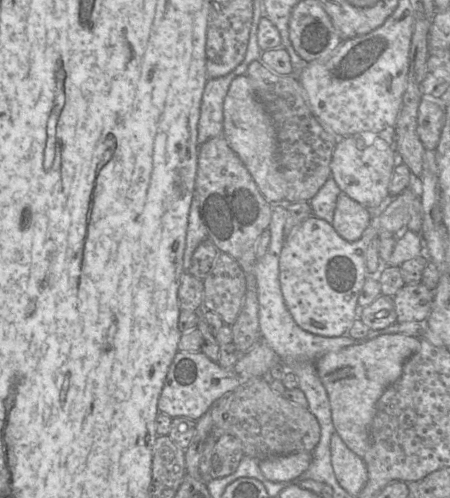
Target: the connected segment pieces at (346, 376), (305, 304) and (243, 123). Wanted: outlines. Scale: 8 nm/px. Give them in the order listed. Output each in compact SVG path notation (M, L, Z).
M384 334L360 345L326 353L316 361L318 375L328 394L335 432L360 458L364 457L370 445L370 426L378 399L399 379L404 363L418 351L419 346L417 337Z
M411 187L406 188L396 197L389 196L388 199L391 200L389 204L380 214L373 215L360 239L354 242L343 239L331 223L314 215L287 234L279 258L279 280L286 307L300 328L325 337L339 337L348 334L348 329L359 317L358 297L367 277L367 248L372 239L379 238L382 231L388 231L395 235L402 233L408 222L408 205L415 197L418 196L415 195Z
M246 75L233 79L223 102L223 136L252 176L265 199L271 204L286 204L286 183L277 159L274 125L256 97Z

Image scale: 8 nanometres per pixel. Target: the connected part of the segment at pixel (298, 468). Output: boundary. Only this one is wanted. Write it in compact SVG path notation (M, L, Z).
M296 453L258 459L265 478L272 482L287 482L297 479L312 461L312 453Z

